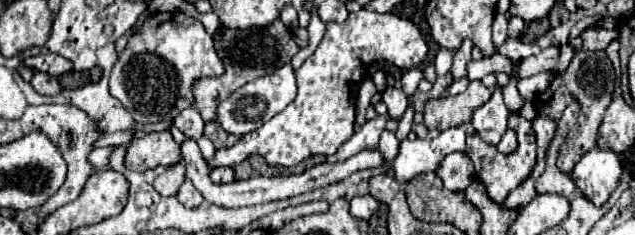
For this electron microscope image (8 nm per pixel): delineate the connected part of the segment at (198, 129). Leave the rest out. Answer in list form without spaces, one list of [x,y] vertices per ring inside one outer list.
[[[185,108],[175,120],[173,124],[189,138],[193,140],[199,140],[201,134],[203,134],[203,118],[201,114],[195,110],[195,108]]]

